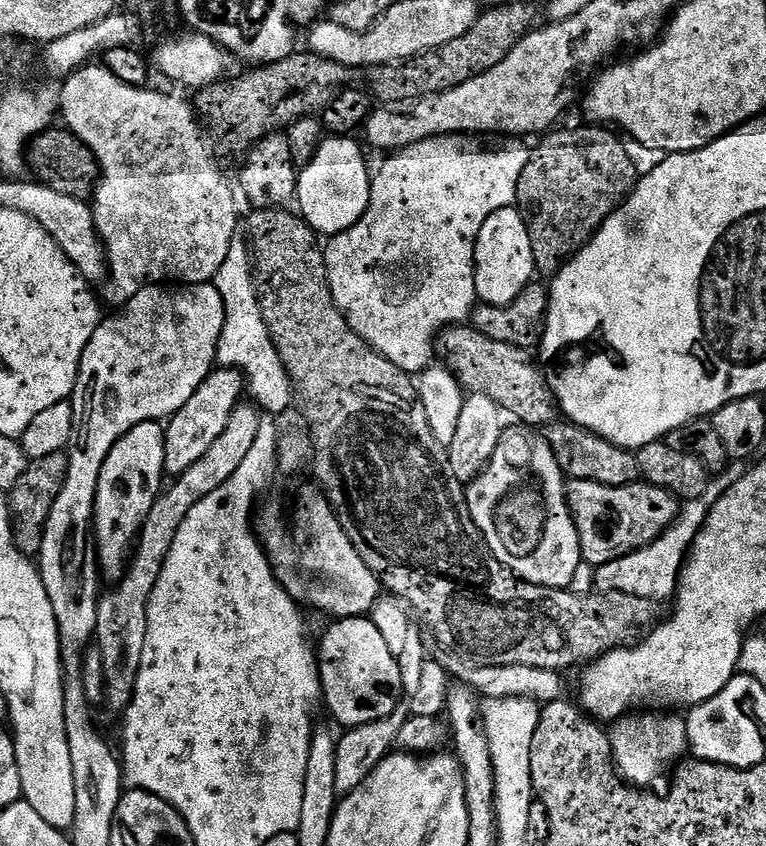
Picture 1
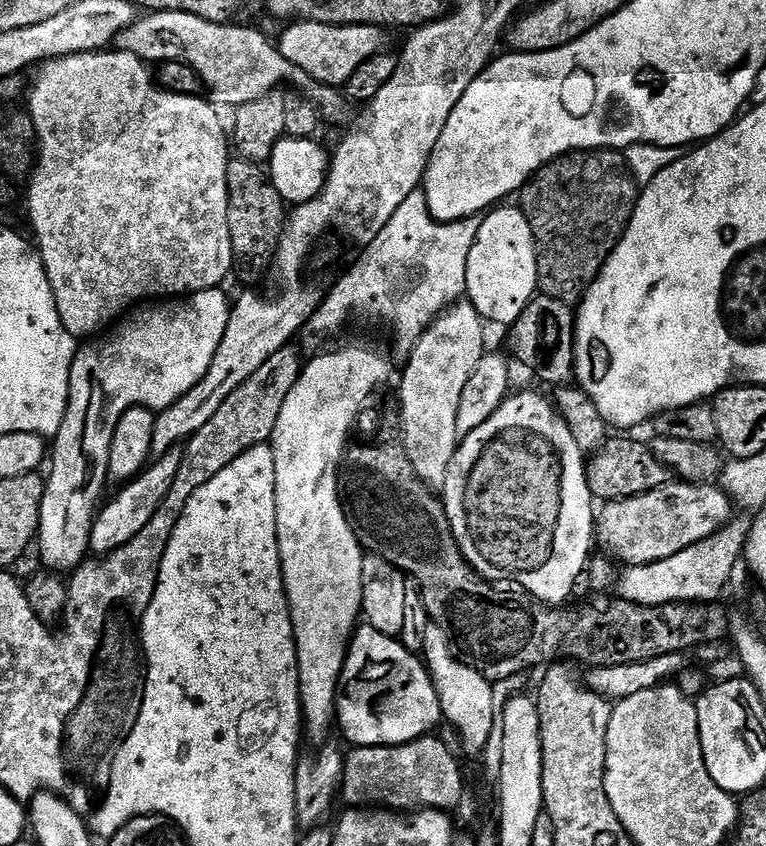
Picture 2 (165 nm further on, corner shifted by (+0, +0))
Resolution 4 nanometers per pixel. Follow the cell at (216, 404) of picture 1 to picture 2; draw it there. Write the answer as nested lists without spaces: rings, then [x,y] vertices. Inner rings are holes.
[[[175,451],[167,452],[166,455],[159,457],[154,463],[147,465],[138,477],[129,481],[114,502],[108,506],[106,504],[99,511],[92,525],[89,544],[89,549],[94,554],[95,552],[98,553],[98,556],[113,554],[124,545],[131,543],[149,525],[150,520],[173,488],[173,481],[176,480],[181,459],[181,455]]]

